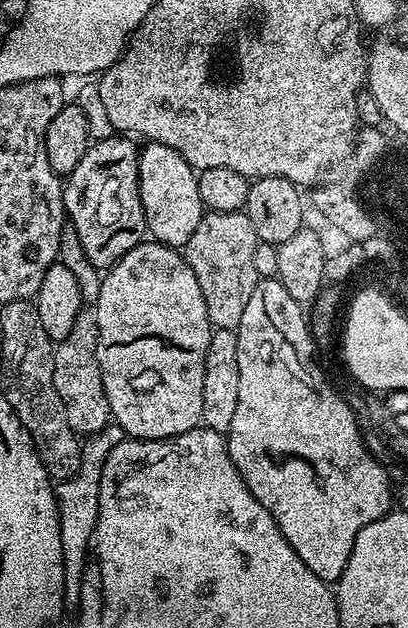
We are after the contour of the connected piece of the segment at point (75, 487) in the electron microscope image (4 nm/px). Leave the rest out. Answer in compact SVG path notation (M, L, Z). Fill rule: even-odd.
M109 423L98 432L90 434L80 446L81 467L72 478L56 484L56 501L61 527L63 604L66 608L75 609L78 605L81 577L89 560L99 514L100 481L105 459L109 451L124 439L123 429L114 423Z

